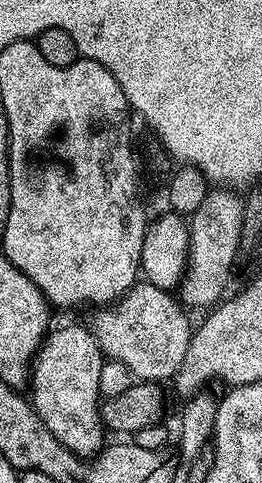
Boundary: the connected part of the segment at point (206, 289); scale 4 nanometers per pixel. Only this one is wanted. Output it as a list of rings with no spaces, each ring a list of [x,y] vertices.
[[[213,188],[206,199],[202,199],[202,207],[190,214],[188,265],[178,286],[179,300],[189,310],[211,310],[225,296],[224,288],[232,277],[232,264],[238,261],[244,222],[244,201],[236,197],[239,196],[231,189]]]

